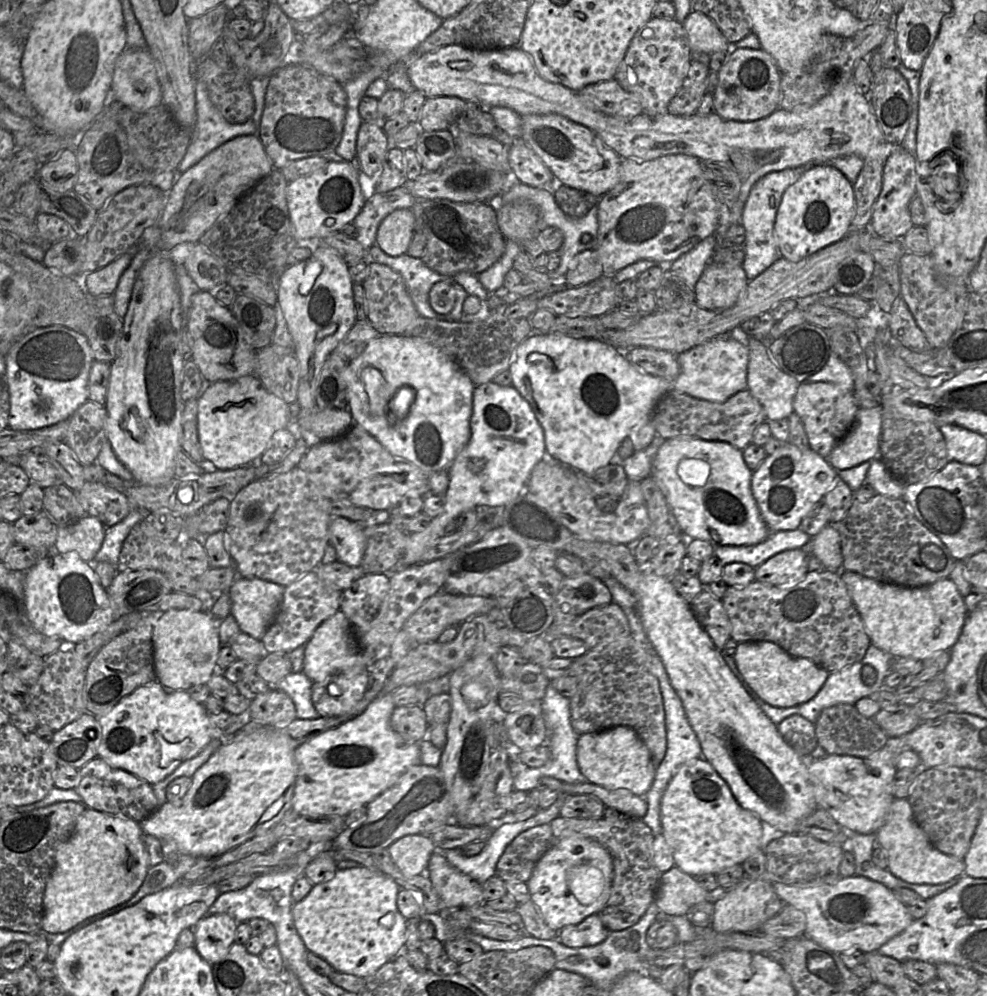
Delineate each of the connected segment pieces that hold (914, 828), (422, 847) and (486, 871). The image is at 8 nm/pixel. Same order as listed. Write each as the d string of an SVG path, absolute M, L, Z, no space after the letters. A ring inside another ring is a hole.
M895 799L884 825L876 833L878 843L887 851L887 870L911 884L942 884L964 873L964 860L937 850L915 821L908 799Z
M407 835L388 847L395 865L405 876L424 874L435 845L428 835Z
M559 793L556 801L547 809L540 809L536 815L521 822L500 825L488 839L484 849L477 855L464 856L458 848L445 851L447 861L462 873L480 884L495 875L496 865L506 847L522 832L543 824L549 824L559 816L567 798L572 795Z

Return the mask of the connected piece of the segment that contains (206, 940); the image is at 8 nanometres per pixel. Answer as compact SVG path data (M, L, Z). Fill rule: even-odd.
M228 914L205 915L194 927L194 948L209 964L220 961L234 943L238 922Z

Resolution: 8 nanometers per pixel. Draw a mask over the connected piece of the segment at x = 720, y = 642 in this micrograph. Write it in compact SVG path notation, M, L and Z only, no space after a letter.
M704 588L691 601L690 607L714 645L723 651L726 641L731 637L731 625L721 599Z

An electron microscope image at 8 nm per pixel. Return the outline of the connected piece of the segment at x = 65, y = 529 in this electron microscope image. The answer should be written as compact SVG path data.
M84 515L67 525L59 526L53 554L77 553L84 561L93 563L105 534L105 526L96 517Z

